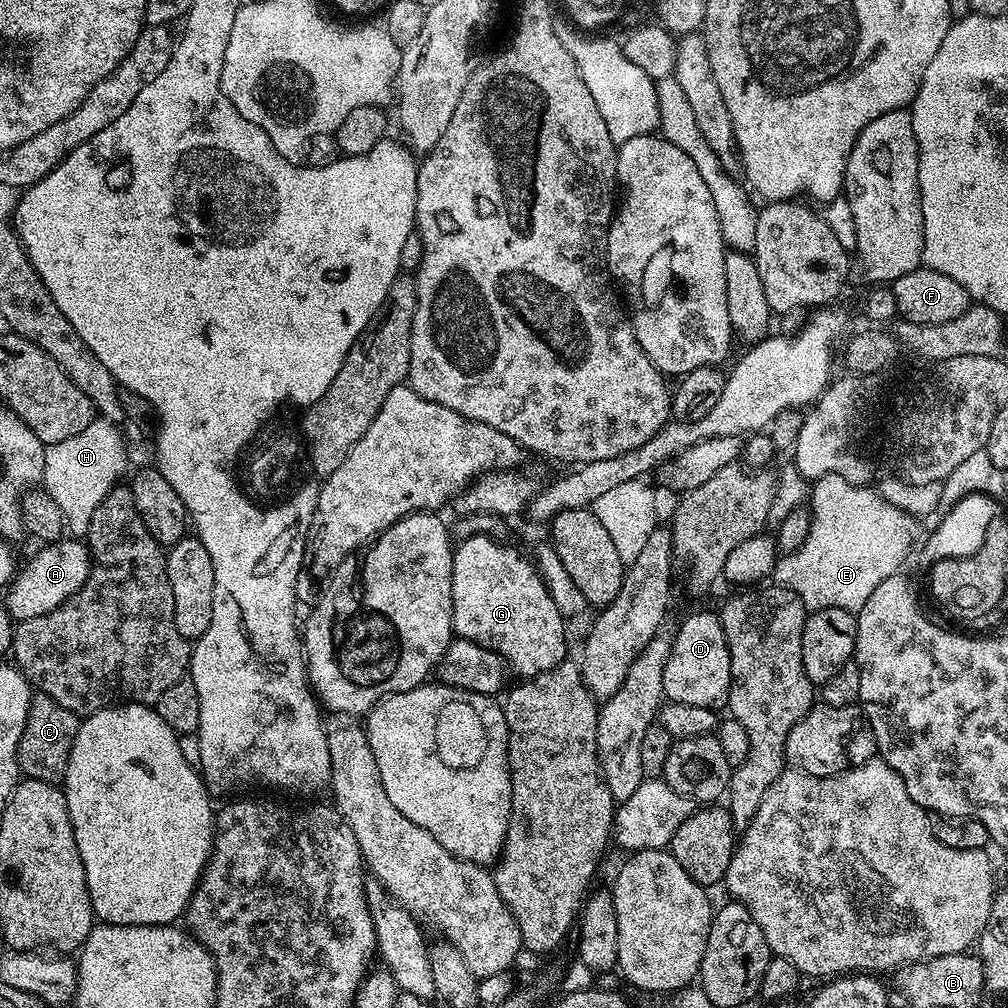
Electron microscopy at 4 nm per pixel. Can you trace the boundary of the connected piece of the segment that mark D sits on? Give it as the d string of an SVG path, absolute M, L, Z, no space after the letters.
M715 611L696 612L693 616L686 617L681 622L680 629L676 634L674 633L672 649L665 666L664 696L674 704L719 709L721 706L727 705L730 689L732 689L732 659L719 615Z

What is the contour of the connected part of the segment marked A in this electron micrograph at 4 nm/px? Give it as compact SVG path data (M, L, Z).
M61 538L41 548L44 549L25 568L23 565L15 573L7 589L9 590L6 597L8 614L13 621L19 622L38 618L42 614L50 614L50 610L54 610L71 596L78 594L78 590L82 590L92 569L92 554L88 551L87 543L83 539Z

